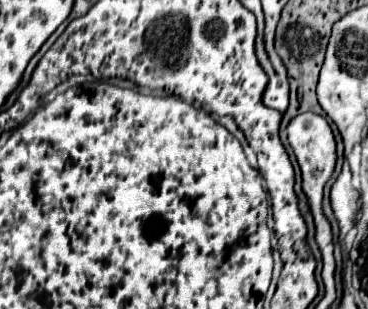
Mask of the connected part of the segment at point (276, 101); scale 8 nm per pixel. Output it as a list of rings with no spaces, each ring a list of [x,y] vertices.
[[[287,72],[283,76],[269,76],[269,84],[263,96],[265,106],[285,112],[289,106],[289,78]]]

